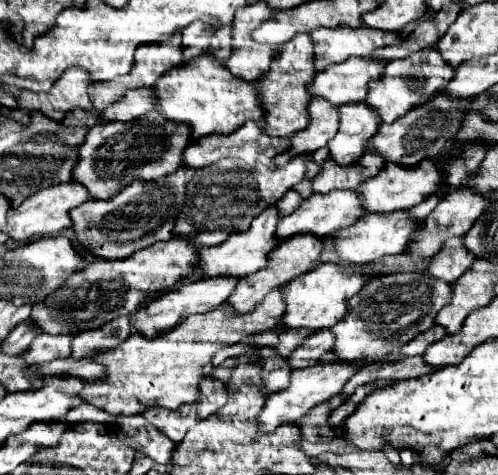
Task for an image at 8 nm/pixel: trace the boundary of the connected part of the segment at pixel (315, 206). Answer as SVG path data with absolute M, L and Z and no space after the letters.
M331 190L329 194L313 194L311 198L303 200L293 214L279 218L275 236L281 242L297 234L311 234L315 238L325 238L337 232L339 228L347 228L355 224L355 220L359 220L361 216L363 216L363 208L359 208L359 196L355 196L355 190Z

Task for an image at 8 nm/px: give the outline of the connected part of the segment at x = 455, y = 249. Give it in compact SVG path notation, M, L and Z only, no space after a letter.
M449 238L431 258L427 272L437 280L453 284L471 266L471 262L475 262L475 256L471 256L471 252L463 252L463 238Z

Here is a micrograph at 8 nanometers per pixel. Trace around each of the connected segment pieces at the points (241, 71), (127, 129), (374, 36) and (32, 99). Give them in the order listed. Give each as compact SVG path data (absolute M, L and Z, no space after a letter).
M269 48L269 50L237 50L229 56L225 66L231 70L231 74L235 78L257 80L261 76L261 70L267 72L267 68L271 64L271 56L275 56L273 48Z
M155 116L149 122L145 122L145 120L127 122L121 126L121 132L113 132L113 134L107 130L107 126L103 128L101 124L97 124L87 132L85 142L79 146L79 160L73 168L73 182L85 186L93 200L107 200L107 198L119 194L121 188L125 188L133 180L157 180L161 176L175 172L181 164L183 148L189 142L191 140L187 140L187 128L183 128L183 124L171 124L169 120L163 120L163 118L157 120Z
M317 28L311 32L315 46L315 72L323 72L329 64L345 62L351 56L369 58L373 50L395 44L389 32L361 28Z
M69 68L47 94L21 92L17 98L17 108L25 114L43 112L43 116L63 122L67 112L75 108L91 110L91 98L87 94L89 84L91 80L85 70Z

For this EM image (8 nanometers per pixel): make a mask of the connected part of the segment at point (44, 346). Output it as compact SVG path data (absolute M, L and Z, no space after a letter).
M39 334L33 338L29 348L21 354L27 364L41 364L47 360L67 358L71 354L71 340L73 336L51 336Z

